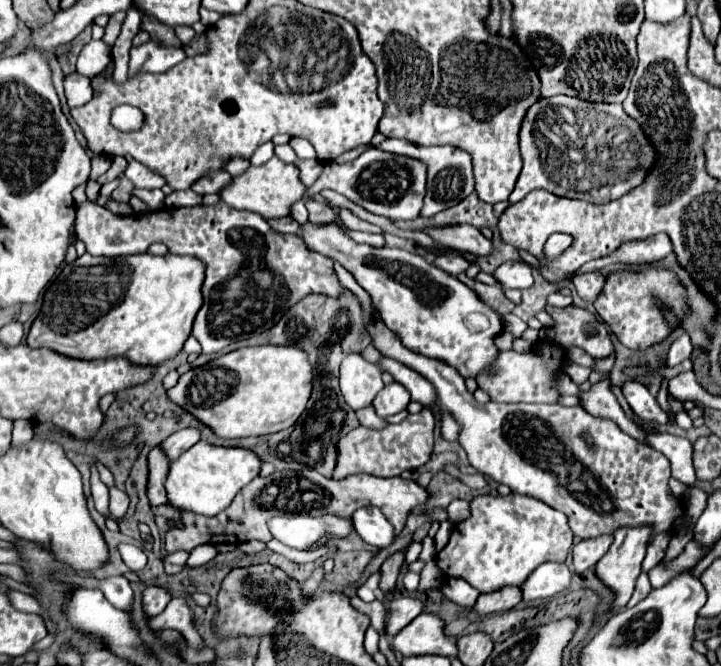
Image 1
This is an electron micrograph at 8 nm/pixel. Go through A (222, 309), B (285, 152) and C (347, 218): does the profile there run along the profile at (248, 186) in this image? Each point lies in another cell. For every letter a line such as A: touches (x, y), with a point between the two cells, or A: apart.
A: touches (244, 209)
B: touches (286, 163)
C: apart

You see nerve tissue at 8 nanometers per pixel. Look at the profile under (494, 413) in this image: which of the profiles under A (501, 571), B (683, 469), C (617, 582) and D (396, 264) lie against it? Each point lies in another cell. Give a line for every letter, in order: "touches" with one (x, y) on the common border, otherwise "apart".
A: touches (548, 505)
B: touches (663, 454)
C: touches (637, 526)
D: touches (412, 349)

